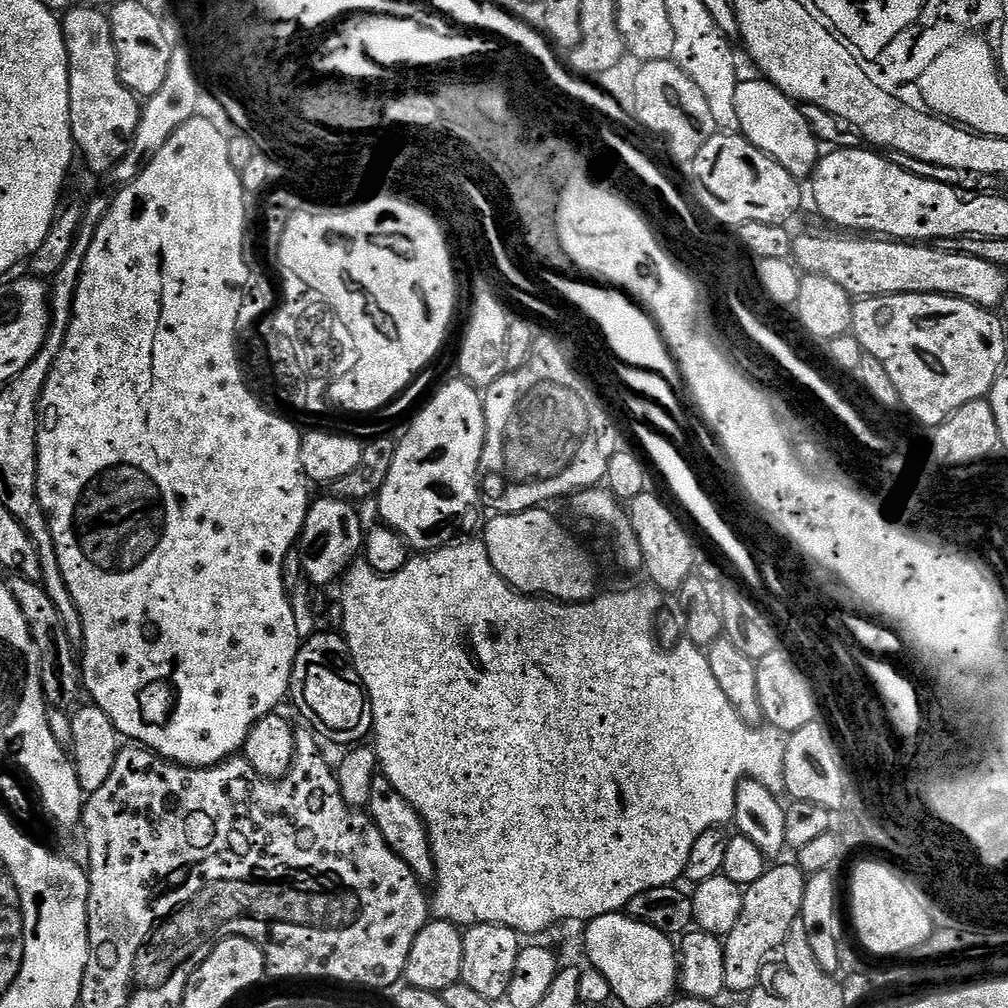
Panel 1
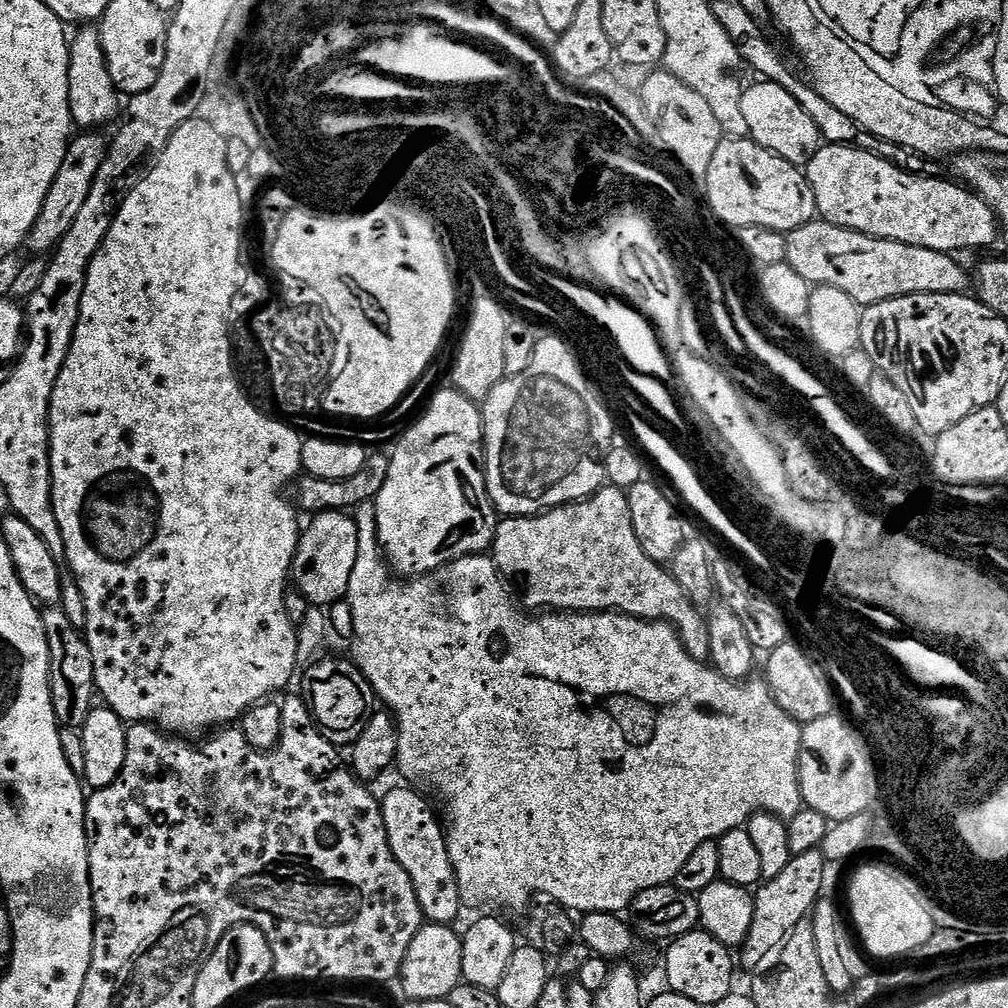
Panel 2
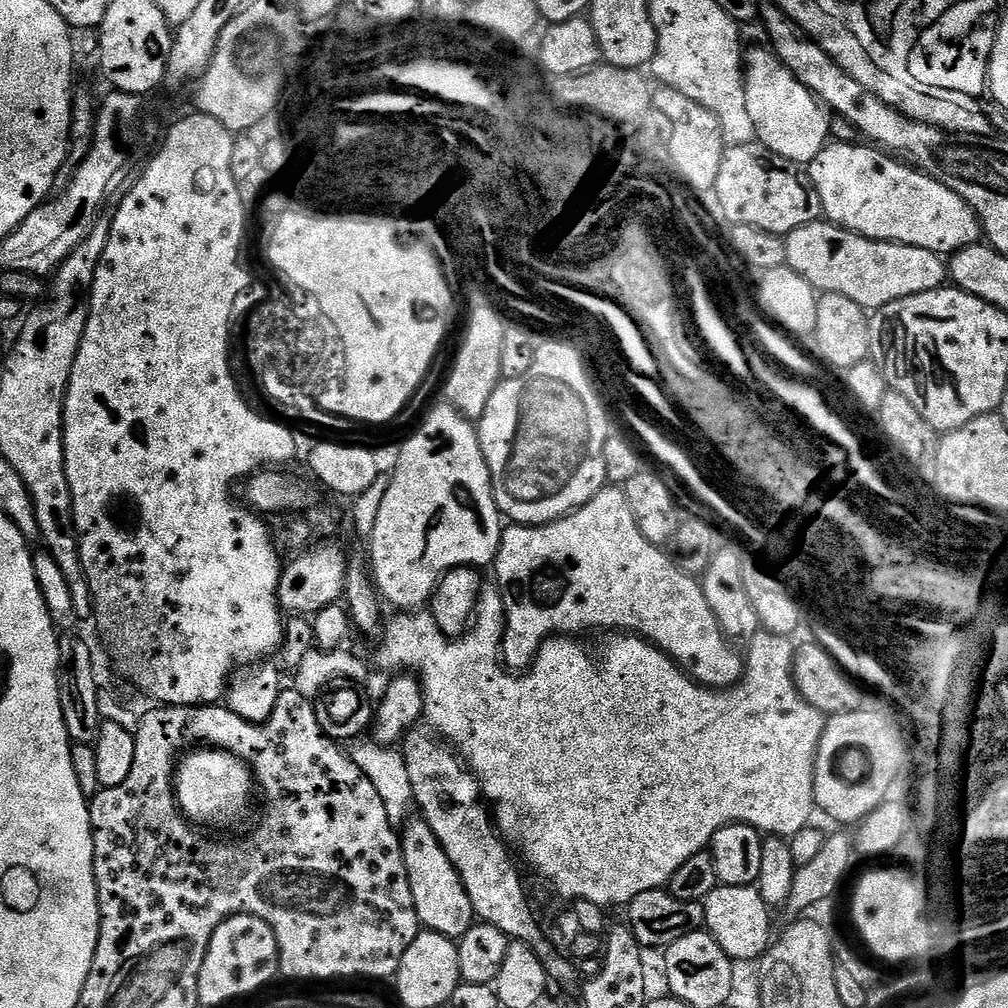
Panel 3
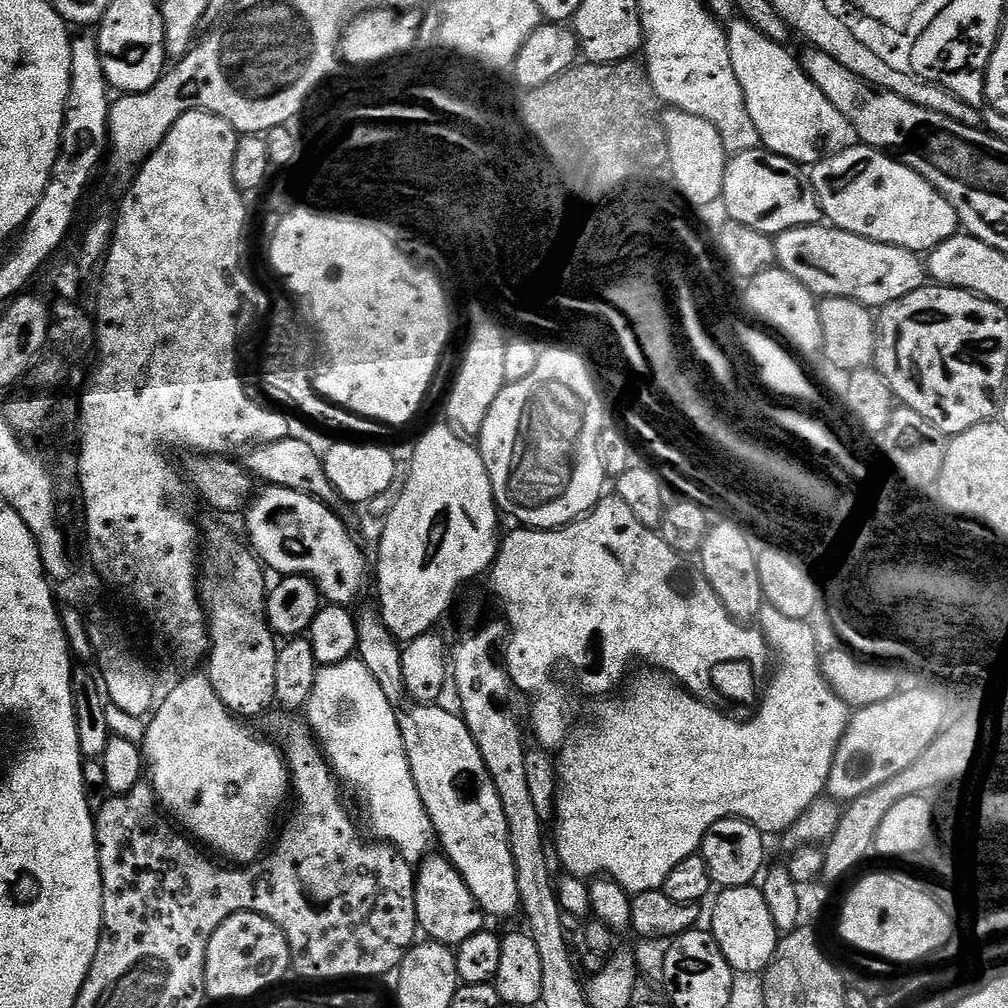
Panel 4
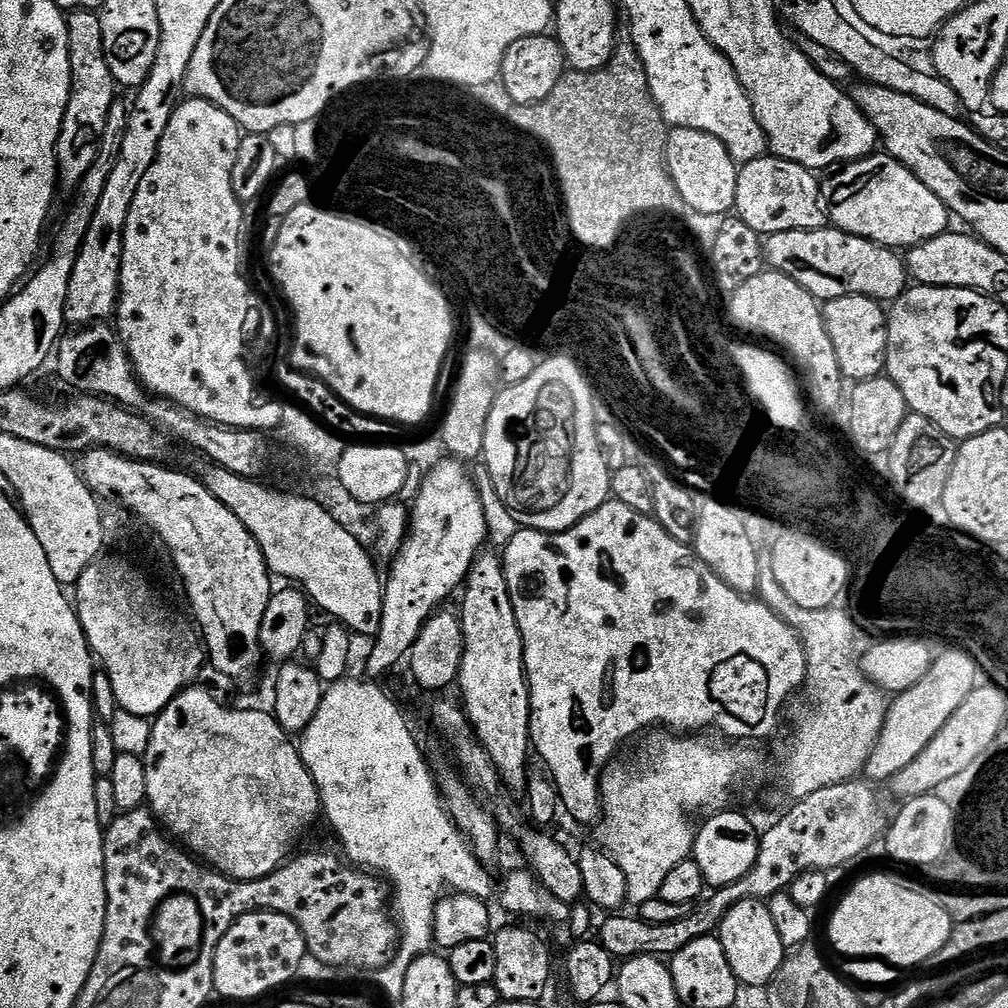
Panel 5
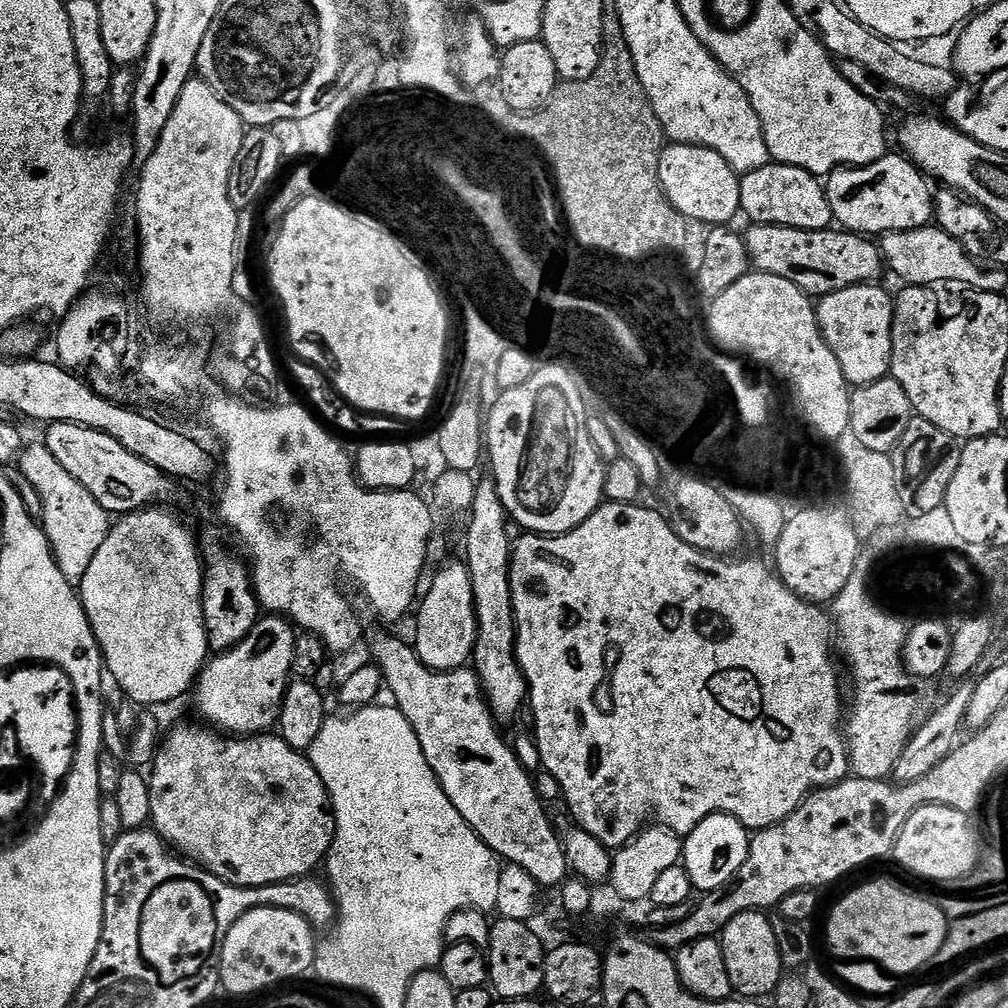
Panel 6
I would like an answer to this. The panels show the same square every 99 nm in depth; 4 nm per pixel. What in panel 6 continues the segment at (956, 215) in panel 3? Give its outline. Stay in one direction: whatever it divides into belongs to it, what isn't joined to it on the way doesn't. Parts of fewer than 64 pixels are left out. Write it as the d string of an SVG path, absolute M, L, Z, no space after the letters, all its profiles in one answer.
M885 154L872 164L838 168L827 177L832 218L841 229L879 238L887 232L926 228L933 223L934 192L928 189L929 181L907 156L892 155Z

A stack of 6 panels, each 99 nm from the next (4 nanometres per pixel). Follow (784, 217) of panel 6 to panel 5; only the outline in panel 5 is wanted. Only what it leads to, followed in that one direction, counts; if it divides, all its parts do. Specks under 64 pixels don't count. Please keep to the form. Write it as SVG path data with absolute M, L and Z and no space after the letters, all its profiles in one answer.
M765 154L743 165L738 171L738 194L736 195L735 215L746 222L748 232L761 237L773 236L790 230L814 230L829 223L828 213L820 199L821 181L816 180L817 173L811 168L798 166L798 162L783 160L775 154Z

